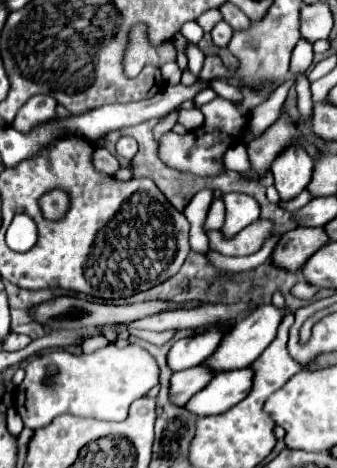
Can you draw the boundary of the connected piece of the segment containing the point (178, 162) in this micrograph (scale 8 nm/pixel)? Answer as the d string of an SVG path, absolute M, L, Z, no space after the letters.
M240 88L240 90L244 94L244 100L240 102L240 106L216 96L212 102L204 104L204 124L200 128L184 134L184 136L178 136L174 132L164 134L162 140L160 140L160 148L158 148L158 154L160 154L162 162L168 164L170 168L176 168L180 172L192 172L196 176L216 176L216 174L224 172L222 154L230 148L232 142L242 138L242 130L248 122L250 108L254 108L256 104L260 104L268 98L266 92L254 94L248 88Z

